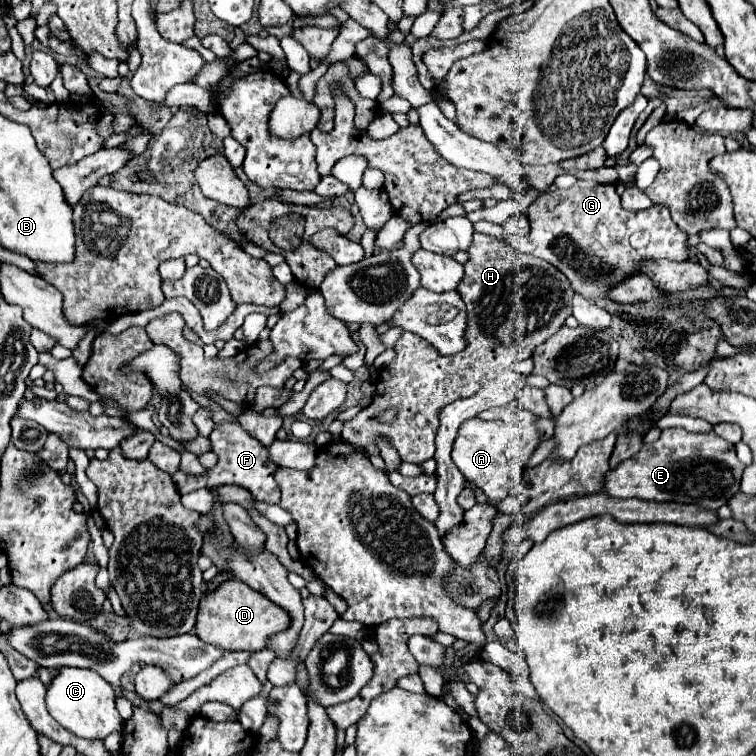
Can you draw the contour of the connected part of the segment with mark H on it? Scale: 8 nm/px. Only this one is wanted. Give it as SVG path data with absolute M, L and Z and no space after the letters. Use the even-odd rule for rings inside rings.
M474 235L468 253L470 259L464 265L466 273L458 285L458 293L468 311L468 347L458 355L440 357L438 351L434 351L434 347L420 335L404 331L396 341L394 361L384 369L386 375L380 375L376 381L372 403L364 407L354 419L344 423L344 443L370 449L376 447L380 439L384 439L398 451L402 461L420 465L436 451L434 437L438 431L438 413L442 407L458 399L472 397L480 387L498 377L514 383L516 392L528 385L530 375L522 375L520 363L530 359L534 349L552 337L564 325L566 317L572 315L570 303L574 291L570 281L550 263L532 259L530 255L518 255L506 243L490 239L490 235ZM498 309L504 327L508 327L506 333L498 333ZM382 407L398 407L398 419L394 419L392 425L370 423L370 419L374 419Z

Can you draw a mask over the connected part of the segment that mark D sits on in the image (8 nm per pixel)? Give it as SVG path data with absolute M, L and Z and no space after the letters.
M226 579L210 593L204 593L198 605L198 617L196 617L196 635L220 649L228 651L260 651L266 647L266 639L274 631L282 631L290 619L286 619L286 611L282 607L276 607L276 603L270 603L264 595L258 595L252 587L238 579Z

